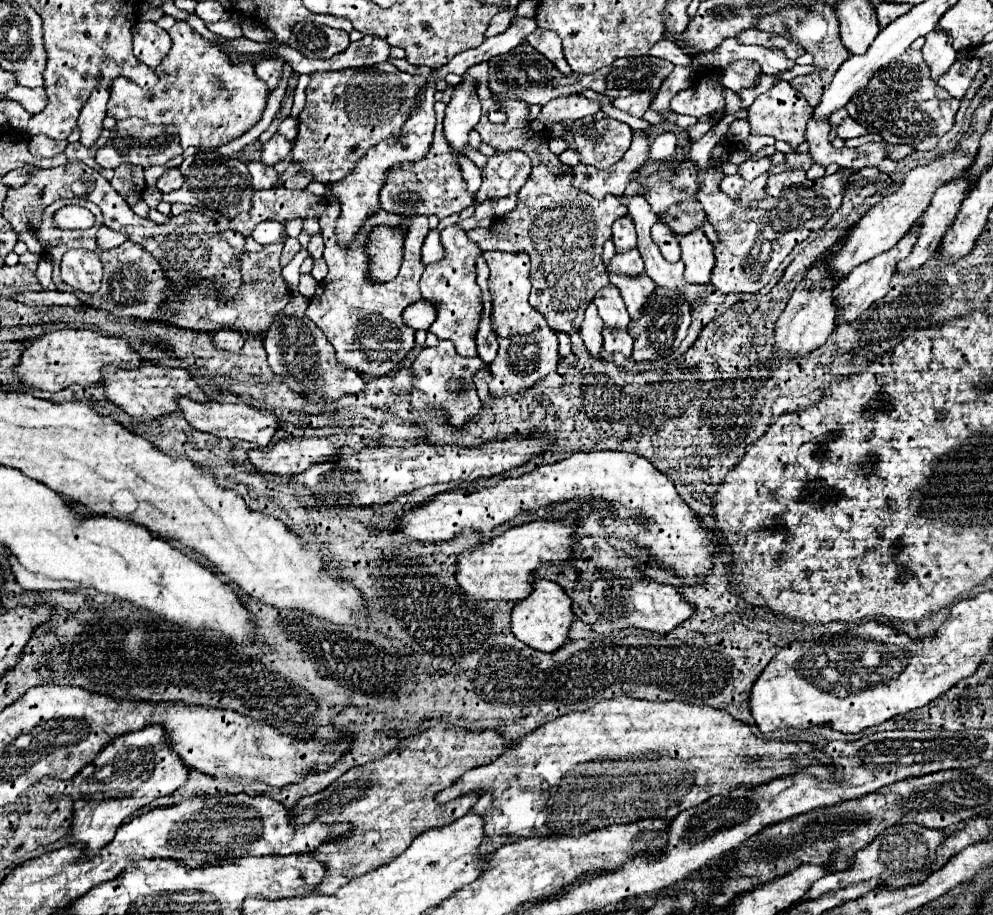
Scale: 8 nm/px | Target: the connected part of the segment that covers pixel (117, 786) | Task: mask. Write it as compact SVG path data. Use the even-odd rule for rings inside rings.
M152 724L140 732L128 732L114 738L88 766L72 778L74 824L72 834L86 844L86 856L96 854L116 834L116 828L128 822L136 810L150 804L154 798L170 796L186 784L190 768L170 750L164 728Z

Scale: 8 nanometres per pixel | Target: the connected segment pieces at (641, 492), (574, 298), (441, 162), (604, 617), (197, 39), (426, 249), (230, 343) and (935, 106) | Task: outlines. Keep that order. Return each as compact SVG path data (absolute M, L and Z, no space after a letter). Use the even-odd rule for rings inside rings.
M578 452L562 462L538 466L524 476L504 478L494 488L484 488L472 494L438 494L430 504L406 512L400 518L400 530L414 540L430 544L452 540L466 528L492 532L496 526L522 512L534 512L542 506L574 498L586 500L590 496L608 502L614 512L612 518L602 522L608 536L636 540L646 546L656 562L668 568L672 566L672 570L684 580L684 588L694 586L696 578L702 578L712 568L710 560L720 550L716 536L702 526L686 502L676 494L674 484L660 470L642 456L626 452Z
M488 60L482 64L472 66L466 76L474 76L478 80L478 96L482 102L482 118L476 124L476 132L480 134L482 142L492 146L494 150L516 150L520 148L522 152L526 152L532 162L534 162L534 172L530 176L530 180L520 188L518 192L518 204L510 214L504 214L500 218L494 218L490 228L474 228L468 230L468 238L474 240L478 244L478 248L484 250L518 250L518 252L526 252L532 260L532 268L530 268L530 282L532 282L532 292L530 292L530 306L536 308L548 322L548 326L552 326L552 330L556 332L578 332L582 320L584 320L584 310L586 306L592 302L596 288L604 288L604 284L608 284L608 272L606 266L602 262L602 246L606 240L612 238L612 224L628 214L628 208L620 204L620 200L616 196L606 196L604 200L594 200L592 196L588 196L586 192L578 190L572 186L572 178L574 178L574 170L570 166L566 166L556 154L552 154L548 150L548 138L544 136L544 126L538 120L528 120L528 104L524 104L522 100L502 100L496 102L494 94L488 88ZM498 110L506 114L506 122L504 124L492 124L488 120L488 112Z
M436 102L436 132L434 132L434 142L428 150L428 154L412 164L404 164L400 168L394 168L388 174L388 180L384 184L384 188L380 190L380 206L388 212L400 214L400 216L438 216L438 218L446 218L454 212L462 212L466 206L474 204L474 200L470 200L466 182L462 178L458 160L456 160L456 152L452 150L452 146L448 144L448 140L444 138L442 132L442 120L444 120L444 102Z
M648 578L636 582L632 588L620 588L620 580L594 580L590 590L590 600L600 614L600 620L594 624L594 630L600 634L610 634L614 630L624 630L628 626L644 628L650 632L670 632L676 626L680 626L684 620L688 620L694 612L694 606L686 602L674 586L664 586L658 582L652 582Z
M176 22L168 34L172 48L154 70L158 84L144 90L124 76L116 78L110 86L108 116L114 120L138 116L152 124L176 124L182 148L222 146L250 130L262 118L270 94L268 86L256 76L254 62L234 64L226 50L202 38L186 22Z
M430 230L422 246L422 264L432 264L444 258L444 248L440 244L438 230Z
M220 330L220 332L214 332L214 346L236 352L244 346L244 336L236 330Z
M910 48L898 60L878 70L868 86L850 98L846 110L850 118L866 126L870 134L880 134L882 140L890 144L908 144L914 150L926 152L934 150L940 136L952 128L958 106L960 102L932 80L922 52Z

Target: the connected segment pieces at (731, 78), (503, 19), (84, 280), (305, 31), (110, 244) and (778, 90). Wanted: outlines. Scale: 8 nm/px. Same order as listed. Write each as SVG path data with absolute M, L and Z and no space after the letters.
M736 60L722 70L720 84L734 92L738 92L742 88L754 88L758 70L760 70L760 64L756 64L752 60Z
M516 9L514 10L500 10L488 24L488 30L484 32L484 38L492 38L500 32L504 32L510 26L510 20L516 16Z
M68 250L62 258L62 280L80 292L98 292L102 280L102 262L96 252Z
M298 22L292 28L292 36L286 42L290 48L300 50L308 58L332 58L348 48L350 38L342 30L314 22Z
M102 226L100 230L98 230L98 246L102 248L102 250L110 250L110 248L116 248L116 246L120 246L120 244L124 244L126 240L128 240L128 236L126 234L122 234L122 232L116 232L116 230L108 230L106 226Z
M780 82L772 86L768 92L760 94L752 106L748 108L748 120L750 120L750 134L758 136L774 136L775 140L784 140L792 146L792 152L796 152L798 144L806 140L806 126L812 116L812 106L796 92L788 82Z

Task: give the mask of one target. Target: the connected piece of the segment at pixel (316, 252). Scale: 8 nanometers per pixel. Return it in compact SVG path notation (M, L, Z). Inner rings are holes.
M316 234L316 236L312 236L312 240L310 240L310 244L308 244L308 252L310 252L310 256L312 256L314 260L322 258L322 250L324 250L322 234Z

